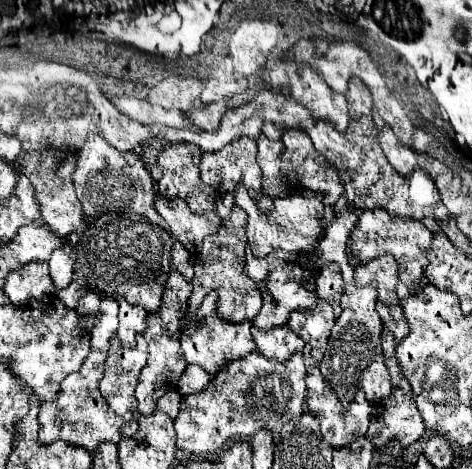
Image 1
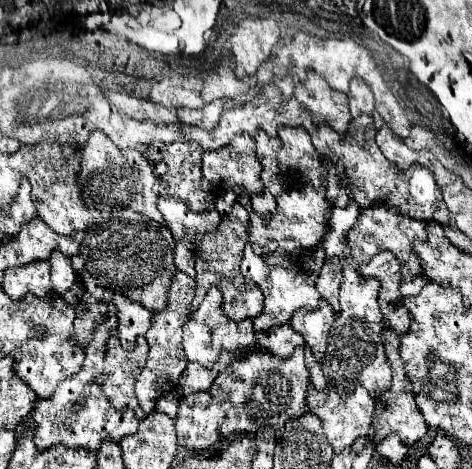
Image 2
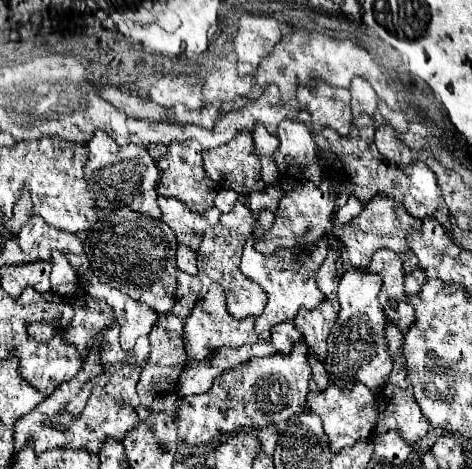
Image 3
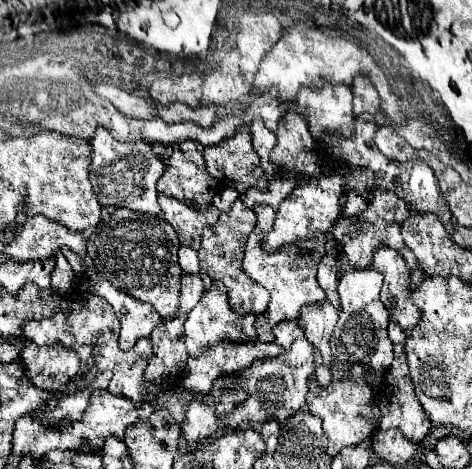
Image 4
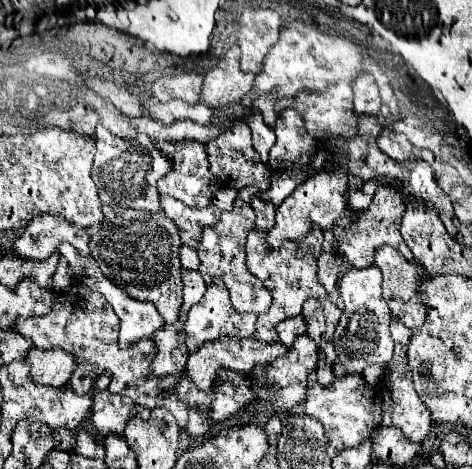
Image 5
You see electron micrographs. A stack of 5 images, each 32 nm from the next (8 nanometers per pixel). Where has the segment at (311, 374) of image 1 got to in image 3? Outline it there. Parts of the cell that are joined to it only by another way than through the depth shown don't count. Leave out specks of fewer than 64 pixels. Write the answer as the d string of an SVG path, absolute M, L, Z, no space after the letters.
M312 358L312 370L314 370L312 374L314 374L314 380L316 380L318 388L326 388L328 382L330 382L330 376L328 376L324 364L320 364L316 358Z

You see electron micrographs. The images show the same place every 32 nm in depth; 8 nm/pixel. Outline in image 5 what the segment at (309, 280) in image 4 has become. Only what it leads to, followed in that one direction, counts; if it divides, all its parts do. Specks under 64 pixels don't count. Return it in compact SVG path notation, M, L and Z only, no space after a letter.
M312 226L310 234L306 234L300 240L290 240L284 242L280 248L270 248L266 242L266 232L252 230L248 232L248 242L246 242L246 264L252 274L262 280L272 295L272 306L268 312L258 315L256 321L256 338L262 342L276 342L278 332L276 324L298 316L302 312L302 304L310 296L326 296L326 288L318 282L317 259L322 251L322 230L318 226Z

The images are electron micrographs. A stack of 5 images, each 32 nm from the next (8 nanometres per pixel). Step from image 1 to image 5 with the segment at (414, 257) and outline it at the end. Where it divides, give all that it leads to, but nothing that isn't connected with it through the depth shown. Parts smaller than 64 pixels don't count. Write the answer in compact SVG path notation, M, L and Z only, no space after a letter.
M380 186L376 190L376 196L372 200L372 204L366 210L358 210L358 212L346 212L344 216L340 216L340 220L336 220L336 228L332 230L340 250L344 252L344 256L348 258L348 262L354 268L368 268L374 262L374 250L382 244L388 244L400 252L408 252L408 258L412 258L410 250L404 248L404 240L400 236L400 216L404 212L404 196L388 186Z

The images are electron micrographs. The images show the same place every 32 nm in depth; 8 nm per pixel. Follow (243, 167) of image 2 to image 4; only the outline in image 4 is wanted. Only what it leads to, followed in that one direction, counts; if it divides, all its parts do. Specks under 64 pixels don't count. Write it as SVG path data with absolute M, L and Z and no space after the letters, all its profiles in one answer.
M238 128L230 138L220 140L220 144L208 146L204 150L208 172L222 184L236 188L244 194L250 186L264 190L268 178L260 166L260 156L252 148L250 130Z

